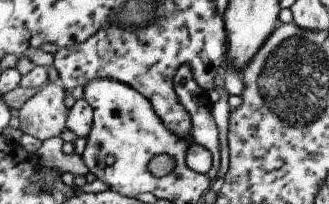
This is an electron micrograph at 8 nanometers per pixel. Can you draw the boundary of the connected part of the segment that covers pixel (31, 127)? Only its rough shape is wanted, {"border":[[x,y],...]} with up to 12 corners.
{"border":[[47,81],[18,108],[22,134],[45,141],[66,128],[65,89]]}

